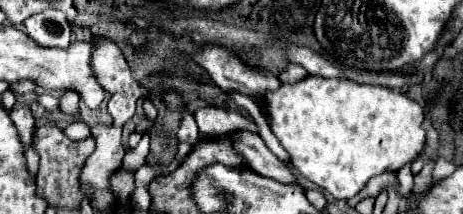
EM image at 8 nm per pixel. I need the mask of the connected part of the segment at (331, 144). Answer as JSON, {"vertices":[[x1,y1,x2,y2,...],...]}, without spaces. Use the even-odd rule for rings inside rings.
{"vertices":[[307,76,295,84,281,84,277,92,267,94,265,112,269,114,273,134,289,152,293,166,307,180,327,190,335,198,353,198,369,178,383,172,397,172,407,162,417,160,425,150,423,108,405,94,385,86,365,86,353,80,329,80,321,76]]}

